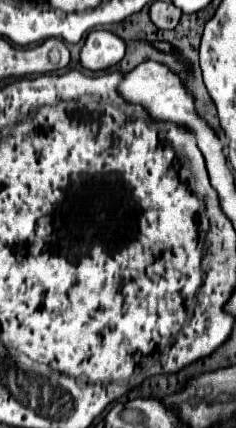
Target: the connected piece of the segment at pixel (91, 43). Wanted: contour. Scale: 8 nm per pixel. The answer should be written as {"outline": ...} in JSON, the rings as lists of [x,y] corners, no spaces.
{"outline":[[[92,31],[80,51],[80,63],[90,71],[102,71],[116,65],[124,57],[124,49],[126,45],[118,35],[110,31]]]}

